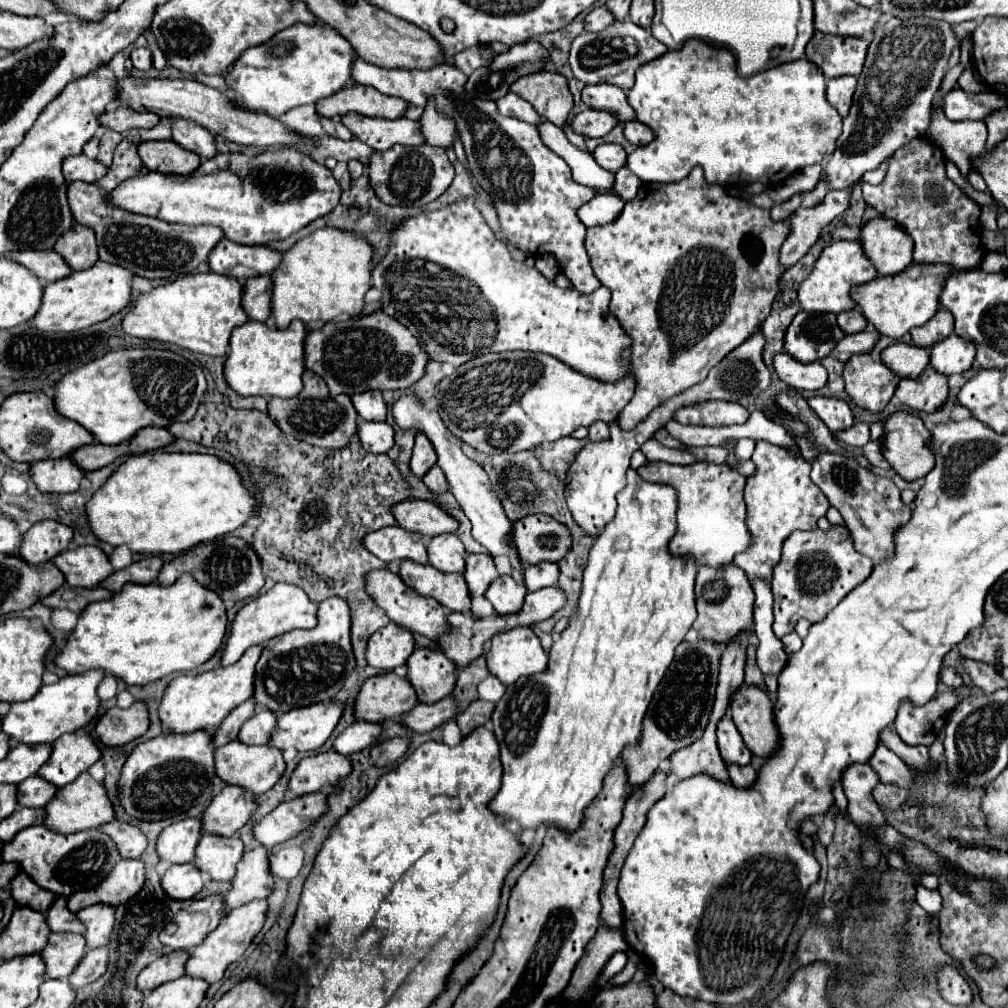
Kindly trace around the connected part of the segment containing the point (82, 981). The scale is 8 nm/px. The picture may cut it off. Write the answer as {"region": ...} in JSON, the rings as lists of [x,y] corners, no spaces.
{"region":[[[108,946],[88,950],[78,968],[70,974],[70,984],[74,988],[82,988],[90,982],[96,982],[108,970]]]}

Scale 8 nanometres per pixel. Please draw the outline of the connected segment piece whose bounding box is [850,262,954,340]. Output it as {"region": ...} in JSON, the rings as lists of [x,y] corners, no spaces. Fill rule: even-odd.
{"region":[[[912,264],[908,270],[896,276],[878,276],[872,282],[854,286],[850,296],[858,302],[862,314],[882,336],[902,338],[916,326],[924,326],[938,312],[938,294],[942,294],[942,282],[946,282],[946,274],[952,274],[954,266],[946,264]],[[920,272],[920,276],[916,276]]]}

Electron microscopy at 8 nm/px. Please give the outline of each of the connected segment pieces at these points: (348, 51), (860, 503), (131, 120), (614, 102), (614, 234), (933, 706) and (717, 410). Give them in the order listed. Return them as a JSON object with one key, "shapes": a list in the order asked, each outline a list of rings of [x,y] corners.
{"shapes":[[[[320,20],[314,24],[300,22],[282,30],[262,46],[246,50],[224,78],[242,96],[242,102],[238,102],[240,106],[280,118],[296,106],[316,104],[318,100],[352,86],[354,58],[356,54],[350,42],[346,42],[336,30]]],[[[824,452],[812,460],[812,480],[826,494],[830,504],[840,510],[852,534],[854,548],[860,554],[868,556],[874,564],[884,556],[894,554],[894,530],[910,520],[912,510],[900,500],[900,490],[890,478],[878,476],[850,456]]],[[[118,104],[116,110],[108,110],[100,116],[100,124],[116,130],[116,132],[126,132],[132,128],[150,128],[160,122],[160,116],[152,112],[136,112],[130,110],[124,104]]],[[[610,84],[584,86],[582,102],[588,104],[590,108],[614,112],[620,122],[634,120],[634,110],[630,110],[630,104],[626,102],[626,94],[618,86],[610,86]]],[[[700,166],[680,182],[642,184],[636,198],[626,202],[618,220],[588,228],[586,252],[592,270],[602,286],[610,288],[610,310],[632,338],[630,360],[636,392],[618,414],[624,430],[634,428],[674,394],[702,382],[722,356],[758,330],[770,314],[770,304],[778,292],[782,274],[778,254],[788,234],[790,226],[786,222],[772,222],[770,210],[728,196],[722,186],[706,182]]],[[[950,688],[936,694],[924,706],[914,706],[910,700],[902,700],[898,716],[894,720],[894,730],[908,746],[930,746],[960,698],[960,692],[956,688]]],[[[708,402],[694,408],[682,408],[674,420],[682,424],[704,424],[704,426],[728,426],[748,420],[750,412],[738,402]]]]}

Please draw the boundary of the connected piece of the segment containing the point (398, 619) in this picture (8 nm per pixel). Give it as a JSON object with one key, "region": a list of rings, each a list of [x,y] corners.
{"region":[[[372,570],[366,578],[366,590],[368,594],[376,600],[376,604],[380,608],[384,608],[386,616],[398,624],[398,626],[404,626],[412,632],[418,632],[422,636],[428,636],[430,640],[438,640],[442,634],[446,634],[446,614],[448,610],[438,604],[434,598],[426,598],[426,596],[420,596],[416,594],[414,590],[410,590],[398,574],[390,572],[390,570]]]}

